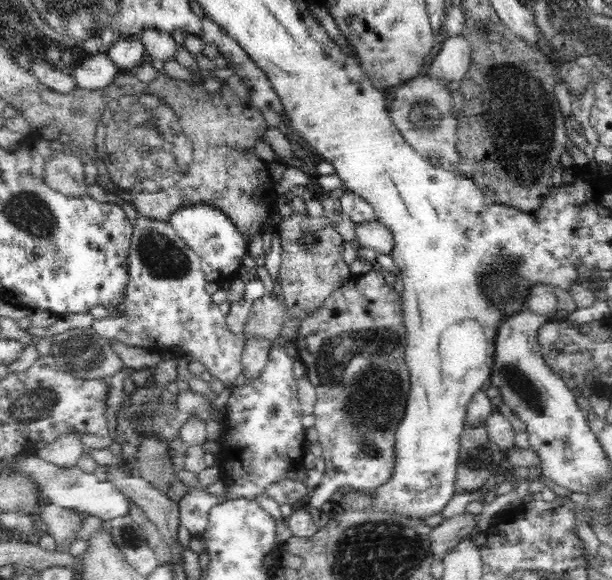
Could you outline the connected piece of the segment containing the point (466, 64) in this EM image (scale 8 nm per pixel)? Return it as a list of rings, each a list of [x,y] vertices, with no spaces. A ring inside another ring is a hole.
[[[462,35],[450,36],[442,42],[439,52],[434,55],[426,71],[432,78],[440,78],[446,84],[460,83],[471,67],[468,40]]]

